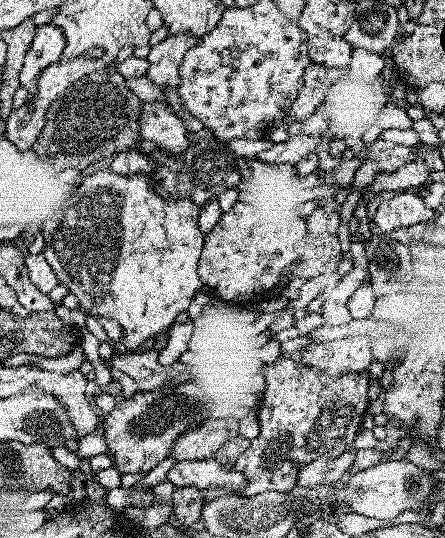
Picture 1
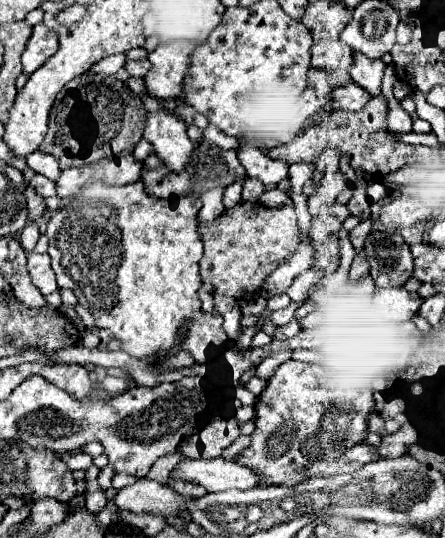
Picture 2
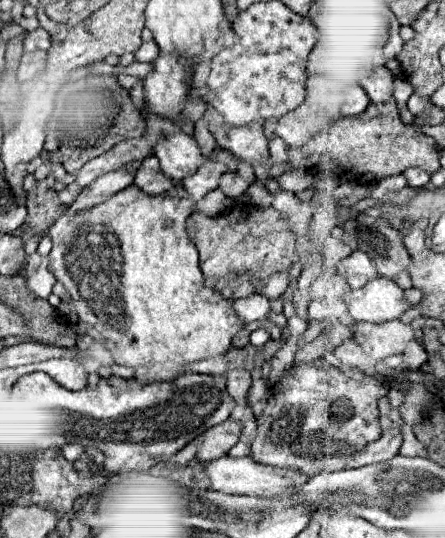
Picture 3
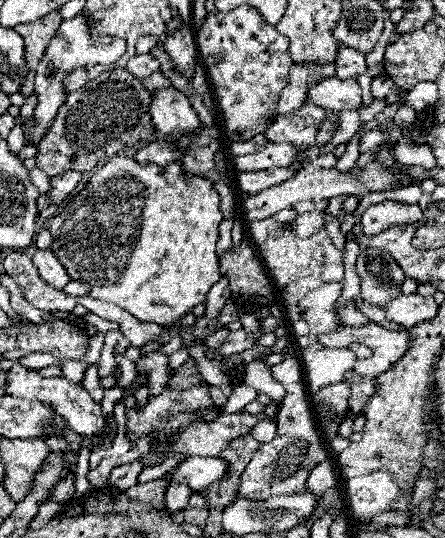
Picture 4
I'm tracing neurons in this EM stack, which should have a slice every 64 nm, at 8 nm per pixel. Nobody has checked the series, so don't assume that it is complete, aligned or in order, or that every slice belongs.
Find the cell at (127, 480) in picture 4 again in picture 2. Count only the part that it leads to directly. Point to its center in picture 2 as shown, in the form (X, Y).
(104, 479)

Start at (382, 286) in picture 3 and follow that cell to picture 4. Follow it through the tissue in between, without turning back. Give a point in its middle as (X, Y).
(408, 310)

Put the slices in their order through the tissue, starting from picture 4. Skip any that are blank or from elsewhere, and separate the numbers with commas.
4, 1, 2, 3

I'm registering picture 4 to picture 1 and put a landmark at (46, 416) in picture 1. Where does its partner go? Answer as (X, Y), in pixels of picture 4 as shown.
(54, 414)

